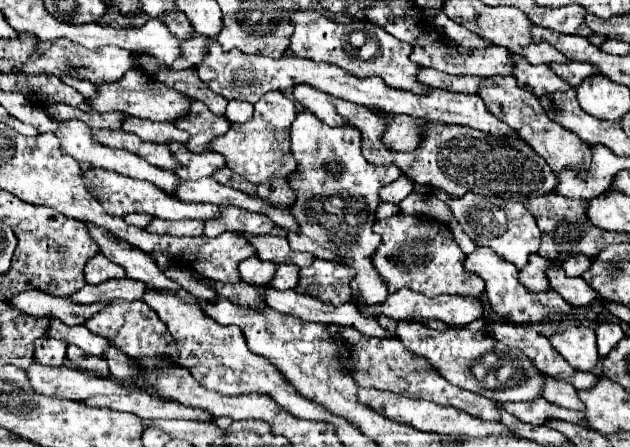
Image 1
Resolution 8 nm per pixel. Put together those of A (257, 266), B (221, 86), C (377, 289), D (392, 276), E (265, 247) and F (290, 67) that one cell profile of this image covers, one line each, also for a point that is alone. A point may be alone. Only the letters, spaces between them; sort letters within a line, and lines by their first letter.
A
B F
C
D
E

